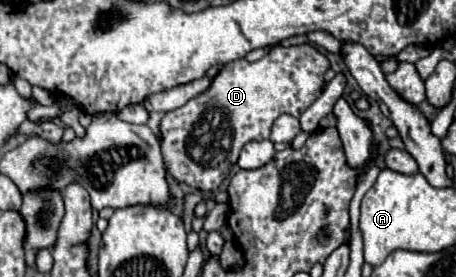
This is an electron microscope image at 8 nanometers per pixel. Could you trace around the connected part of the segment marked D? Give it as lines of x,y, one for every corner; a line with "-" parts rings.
300,44
300,46
274,46
262,60
258,62
246,62
244,58
234,60
226,64
218,76
212,80
212,86
200,94
198,98
190,100
178,110
168,112
162,122
162,154
164,154
164,164
168,172
198,190
204,192
214,192
222,184
222,180
230,174
230,168
238,162
240,150
252,142
252,140
266,140
270,136
272,122
280,114
292,114
300,118
300,114
312,106
312,102
322,94
326,82
324,82
324,72
330,68
330,62
324,54
320,54
316,48
310,44

